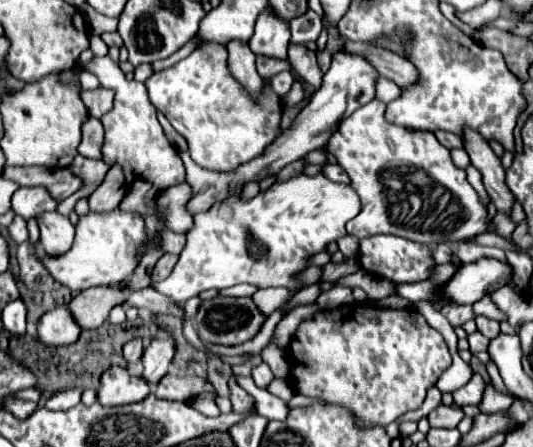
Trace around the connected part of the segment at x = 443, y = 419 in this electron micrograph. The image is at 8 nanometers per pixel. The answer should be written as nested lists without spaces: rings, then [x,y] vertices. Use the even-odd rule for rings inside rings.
[[[440,405],[428,415],[428,421],[432,427],[444,427],[444,429],[454,429],[462,419],[464,419],[462,409],[452,409],[446,405]]]

